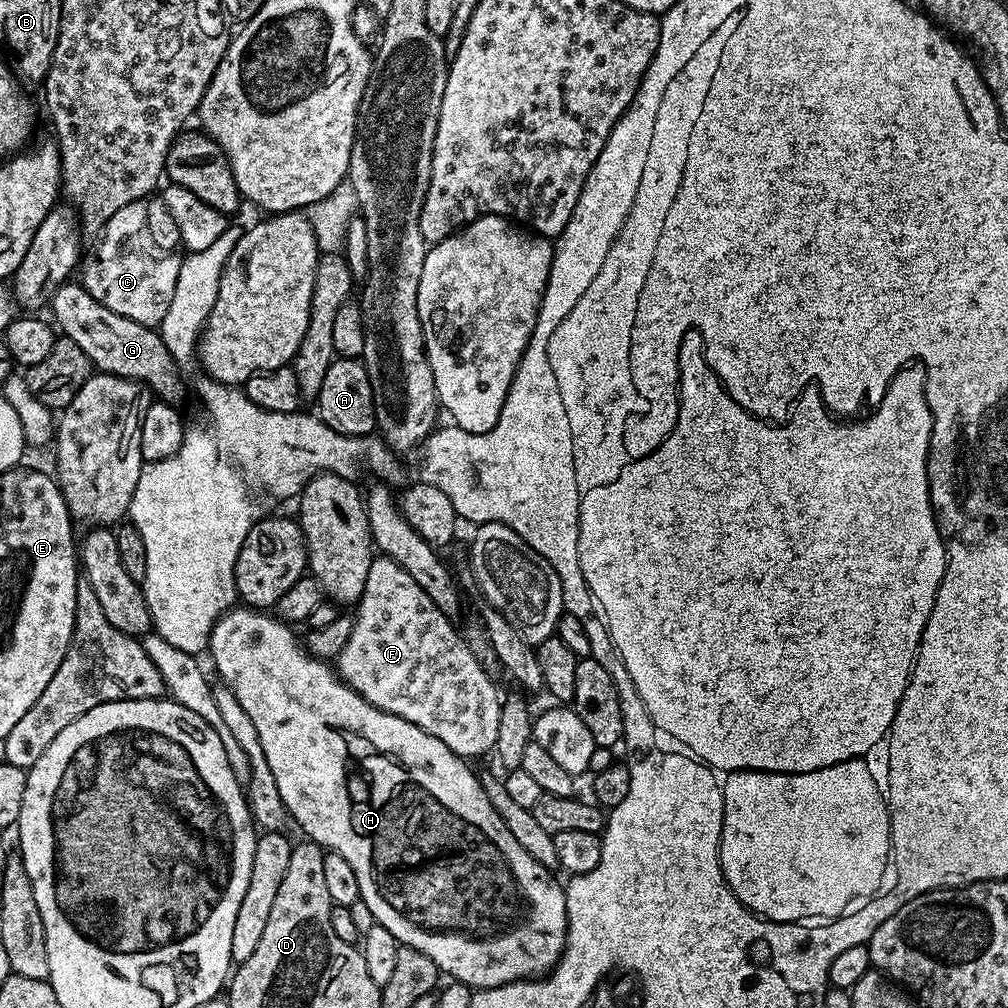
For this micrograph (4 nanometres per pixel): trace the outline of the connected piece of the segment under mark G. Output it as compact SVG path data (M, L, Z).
M72 283L61 284L50 301L57 329L81 347L97 371L143 383L161 403L181 405L186 396L181 369L162 342L159 331L114 313L102 306L81 283Z

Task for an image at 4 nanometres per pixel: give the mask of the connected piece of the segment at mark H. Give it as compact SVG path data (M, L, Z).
M233 606L218 618L207 646L207 651L212 652L212 664L221 676L220 680L232 689L242 710L254 722L254 730L258 730L262 751L278 784L278 794L281 795L287 815L293 821L296 819L297 826L304 831L303 835L307 839L329 852L342 854L342 858L350 862L350 870L354 870L358 878L360 899L370 906L370 914L374 914L376 923L386 926L386 930L394 934L401 946L422 950L430 962L440 967L441 973L448 975L449 972L453 981L479 990L513 984L516 980L540 978L551 972L564 954L564 943L568 937L566 898L561 881L556 881L549 869L534 862L534 858L530 858L530 854L518 846L506 822L502 822L494 806L490 806L490 798L486 798L477 773L472 773L465 757L456 756L450 746L446 746L446 742L438 742L438 738L426 734L426 730L406 722L401 716L378 710L363 700L349 684L340 679L331 663L310 656L301 637L299 640L292 632L295 632L293 625L285 624L275 614L247 606Z

